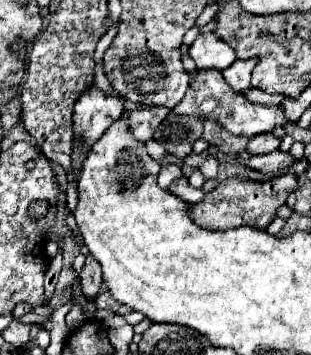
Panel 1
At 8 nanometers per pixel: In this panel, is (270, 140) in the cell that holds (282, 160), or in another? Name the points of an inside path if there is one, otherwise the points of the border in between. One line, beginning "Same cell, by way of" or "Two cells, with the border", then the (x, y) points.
Two cells, with the border (246, 156), (269, 154), (270, 152), (279, 150)

